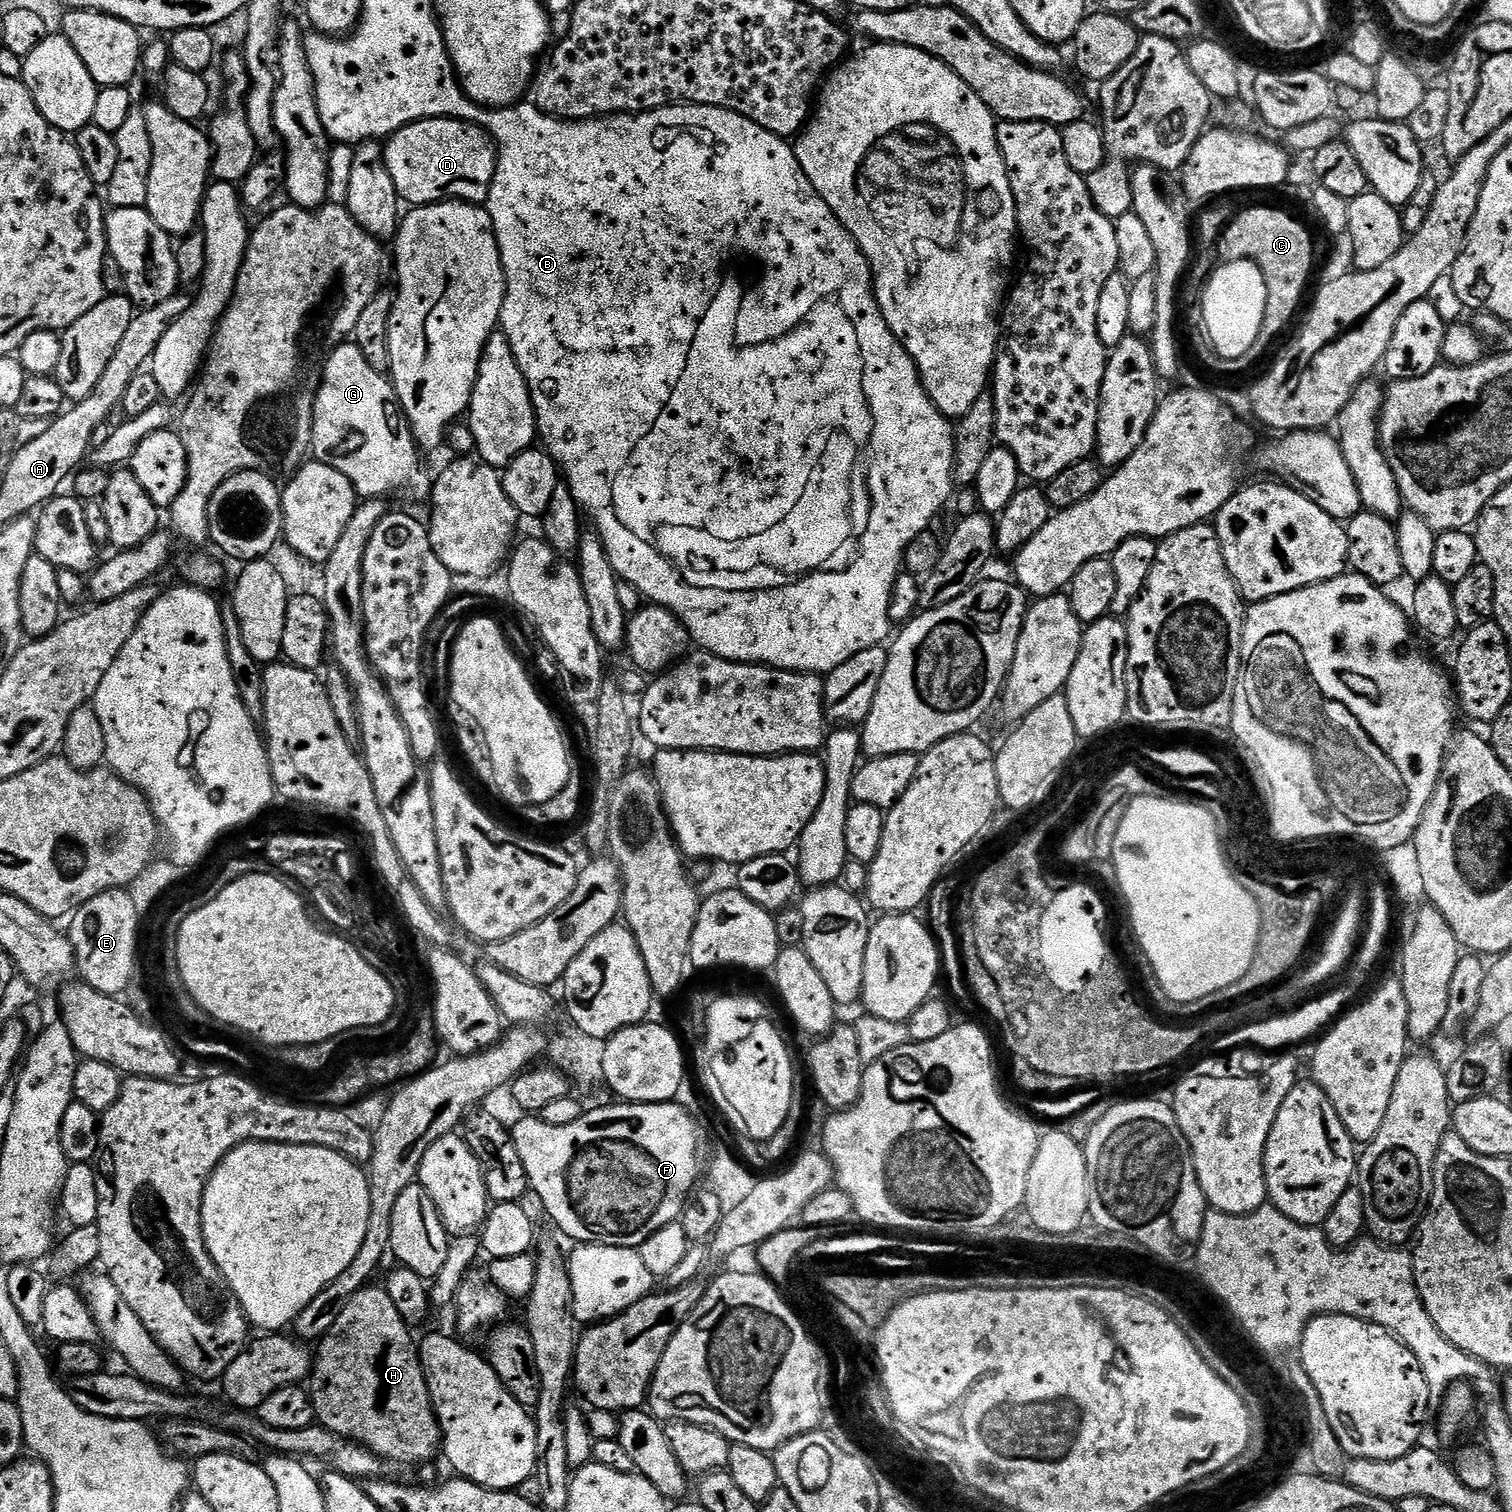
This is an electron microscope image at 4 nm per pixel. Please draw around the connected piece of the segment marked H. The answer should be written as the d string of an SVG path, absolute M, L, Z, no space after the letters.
M384 1287L363 1288L350 1298L338 1322L334 1322L319 1341L320 1349L315 1349L310 1373L310 1395L318 1423L342 1438L369 1448L386 1462L392 1463L393 1460L396 1464L424 1464L438 1456L442 1448L440 1422L432 1408L420 1349L417 1341L412 1341L412 1332Z

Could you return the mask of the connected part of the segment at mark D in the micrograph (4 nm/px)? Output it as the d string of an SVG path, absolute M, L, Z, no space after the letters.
M433 115L399 128L384 144L384 164L401 201L419 206L449 198L487 205L496 169L496 142L479 123Z

